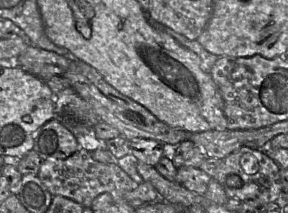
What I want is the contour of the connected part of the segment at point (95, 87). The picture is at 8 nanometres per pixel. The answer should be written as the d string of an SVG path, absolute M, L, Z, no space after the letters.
M72 58L68 69L61 76L63 76L74 90L93 108L101 121L117 128L120 135L124 136L129 141L137 139L153 139L166 144L168 148L172 148L181 141L189 139L190 135L193 134L179 128L171 127L165 122L159 120L143 105L121 94L112 87L95 68L79 59Z

